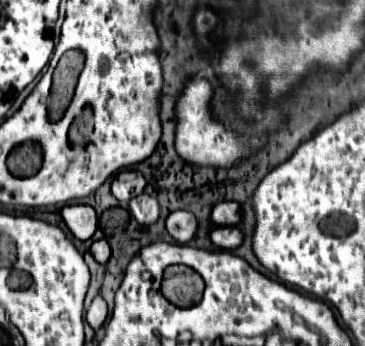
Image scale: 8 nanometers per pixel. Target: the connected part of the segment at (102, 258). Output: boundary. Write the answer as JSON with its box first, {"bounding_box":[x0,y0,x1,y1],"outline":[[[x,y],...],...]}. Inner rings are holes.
{"bounding_box":[91,239,109,263],"outline":[[[101,239],[101,241],[95,241],[93,245],[91,245],[91,255],[95,257],[95,261],[97,263],[107,263],[107,259],[109,259],[109,243],[105,241],[105,239]]]}

